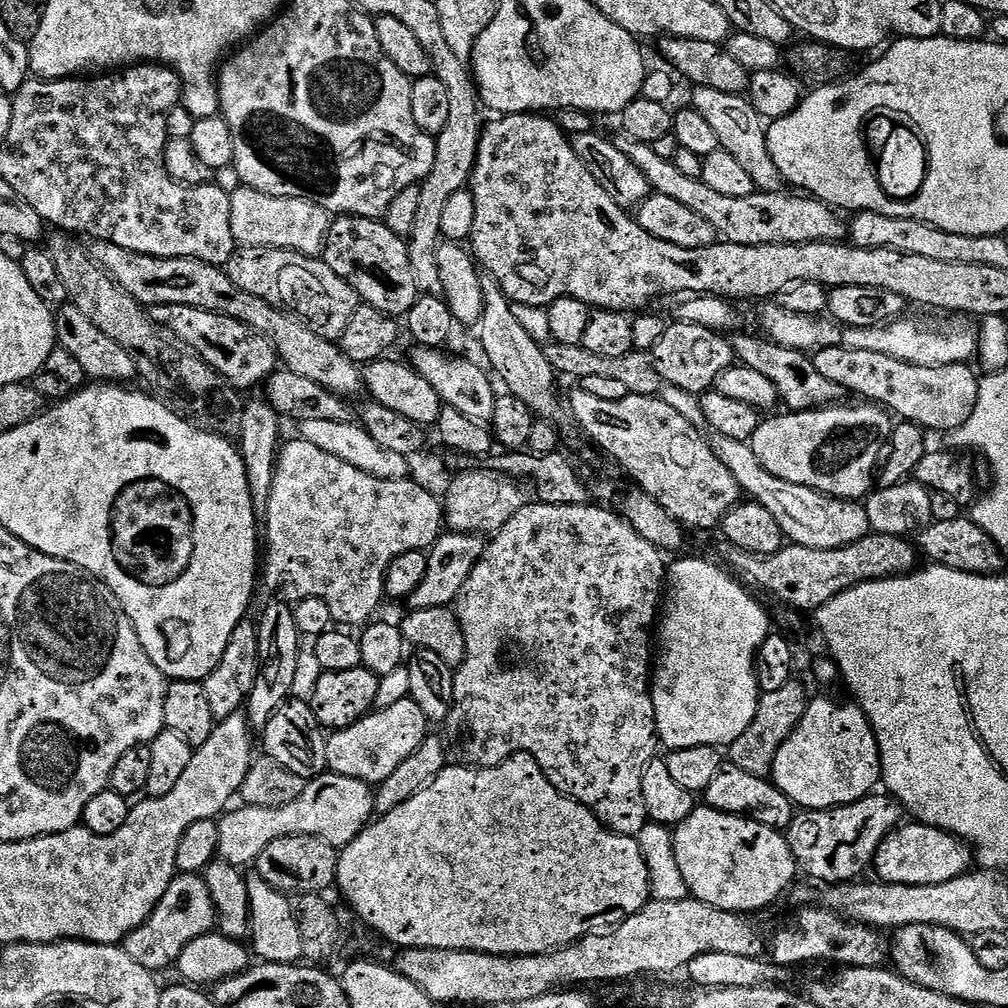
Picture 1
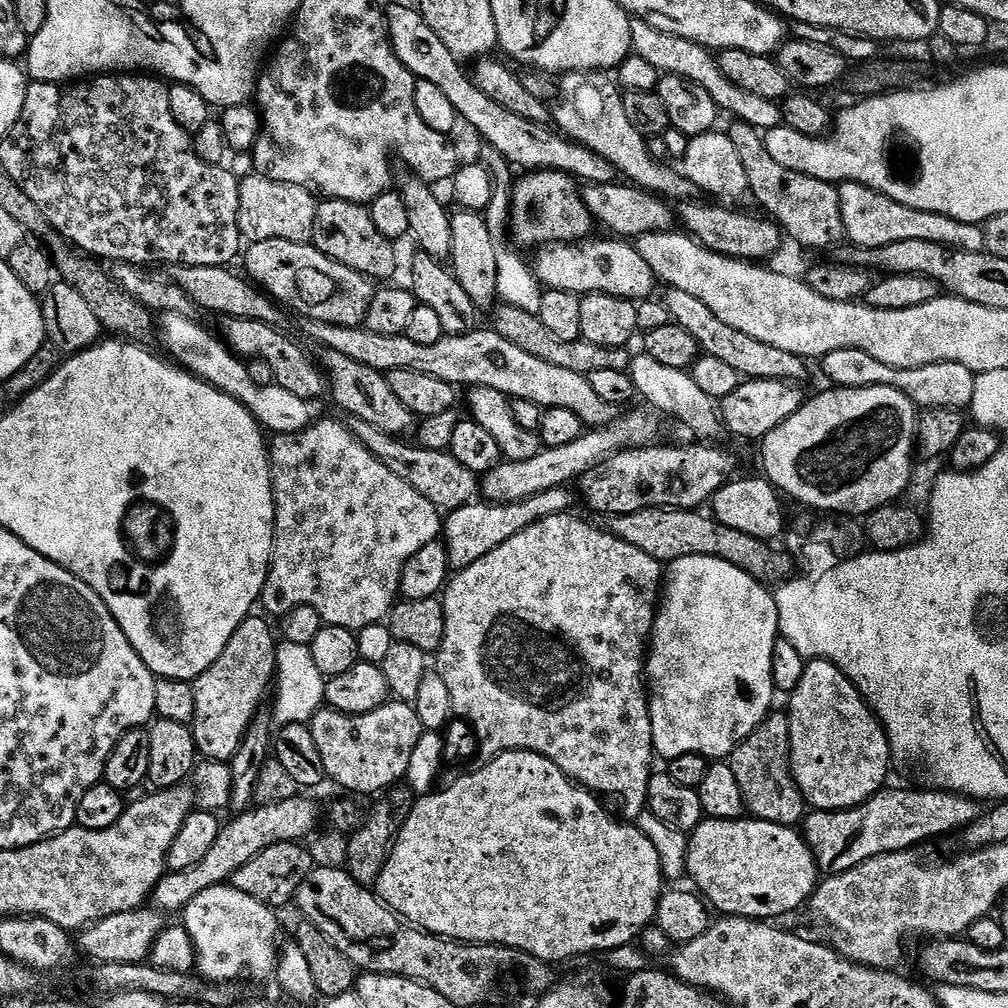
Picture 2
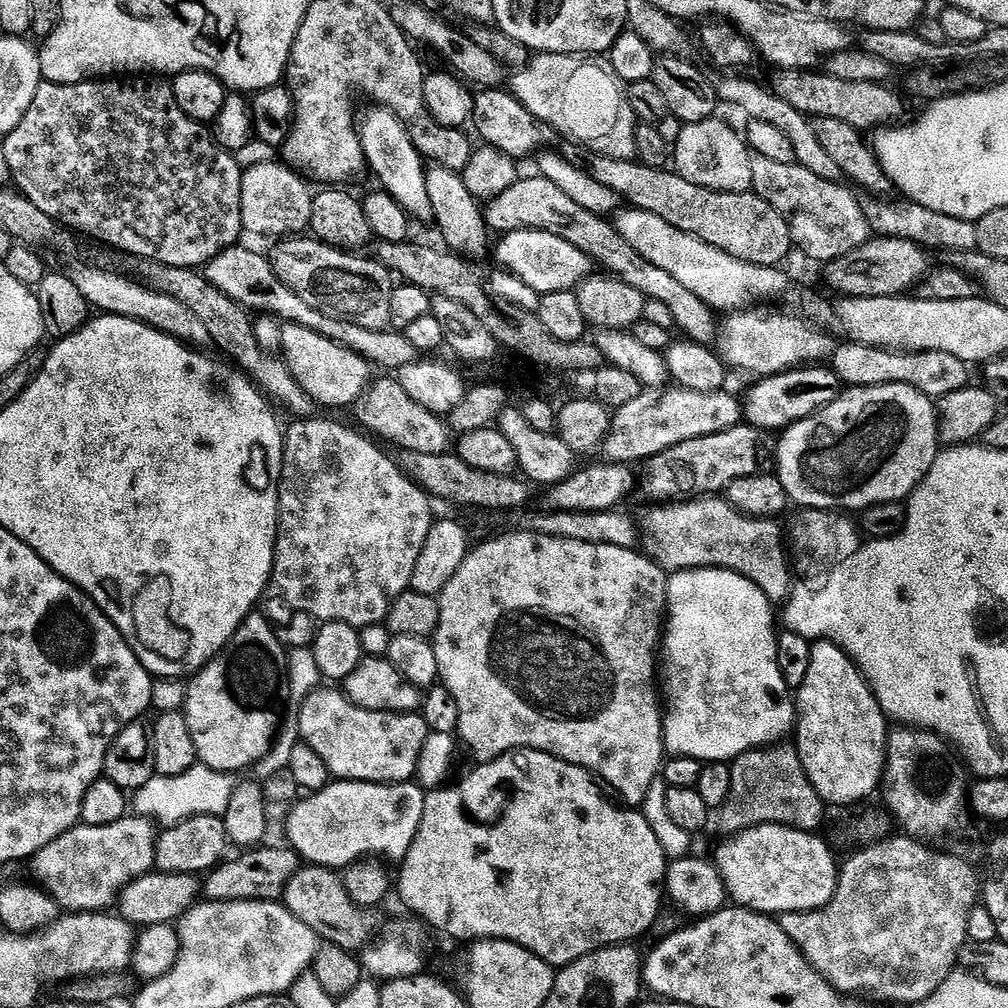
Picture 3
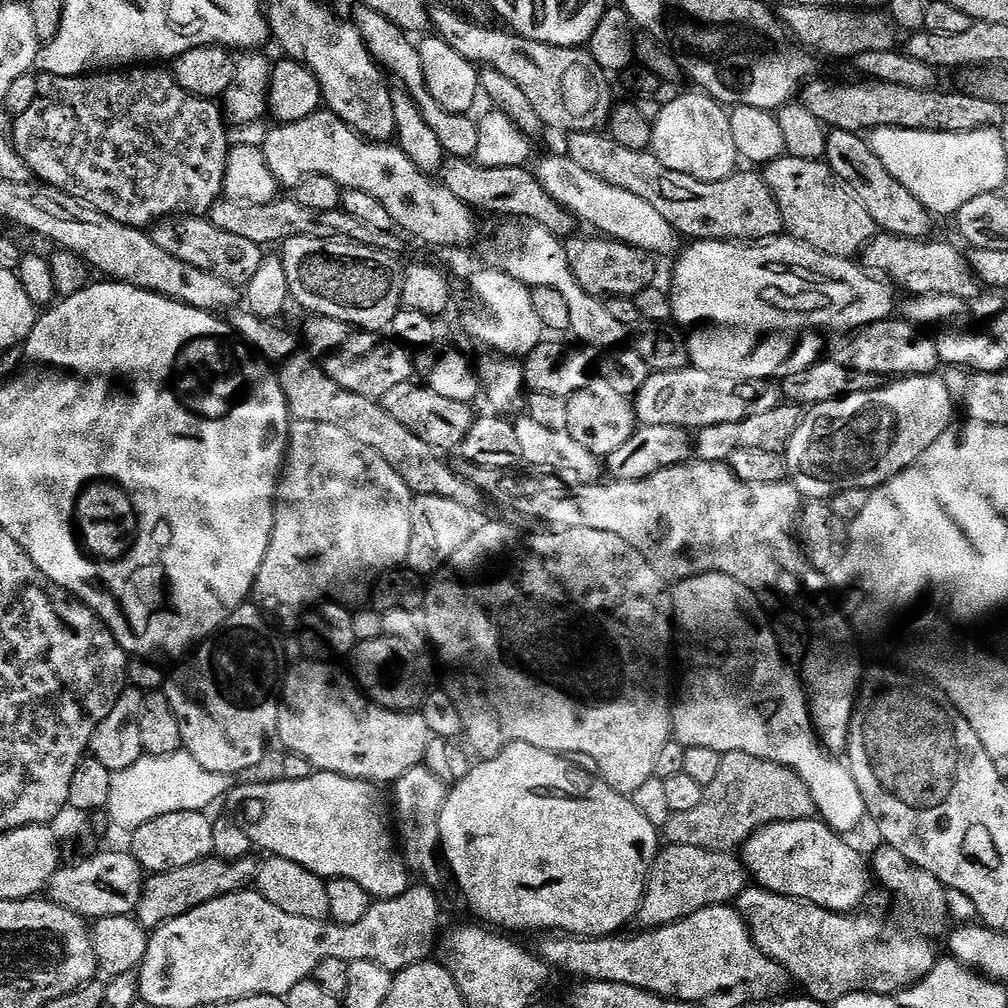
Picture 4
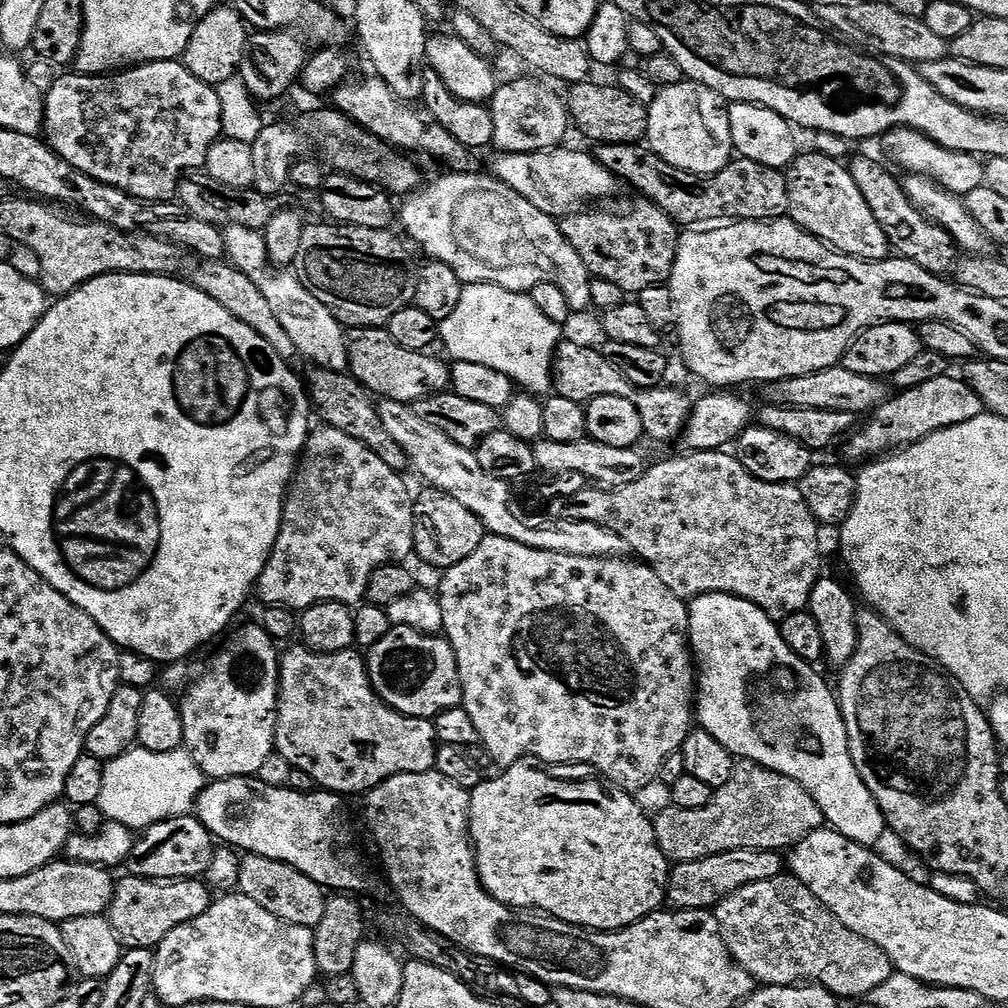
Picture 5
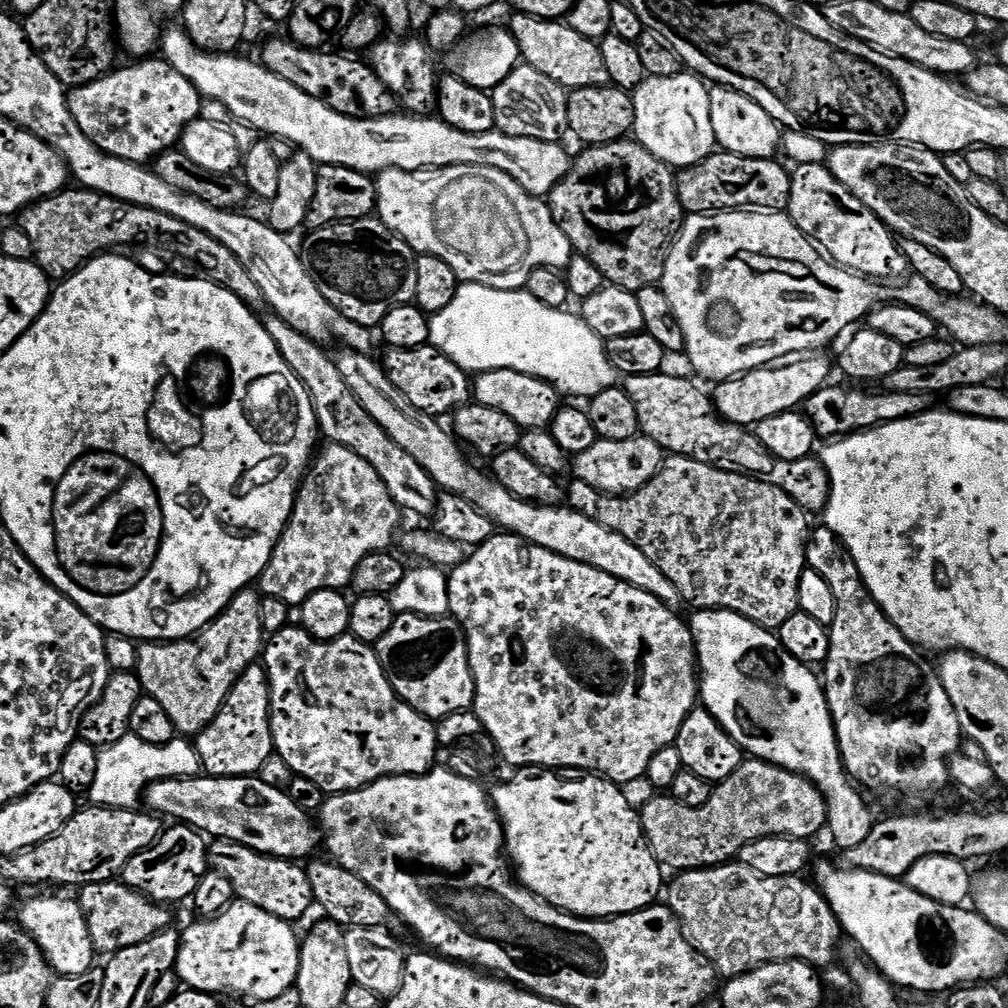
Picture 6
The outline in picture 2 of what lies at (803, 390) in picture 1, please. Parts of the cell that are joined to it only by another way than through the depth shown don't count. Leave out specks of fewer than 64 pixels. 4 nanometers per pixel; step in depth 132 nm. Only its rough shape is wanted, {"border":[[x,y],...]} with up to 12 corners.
{"border":[[668,288],[671,323],[747,379],[804,381],[803,357],[726,326],[702,298]]}

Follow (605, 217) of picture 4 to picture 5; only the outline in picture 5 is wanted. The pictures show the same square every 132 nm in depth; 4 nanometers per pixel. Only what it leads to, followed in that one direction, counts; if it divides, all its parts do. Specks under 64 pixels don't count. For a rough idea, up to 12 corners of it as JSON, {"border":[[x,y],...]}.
{"border":[[569,146],[495,153],[491,173],[563,218],[618,187]]}

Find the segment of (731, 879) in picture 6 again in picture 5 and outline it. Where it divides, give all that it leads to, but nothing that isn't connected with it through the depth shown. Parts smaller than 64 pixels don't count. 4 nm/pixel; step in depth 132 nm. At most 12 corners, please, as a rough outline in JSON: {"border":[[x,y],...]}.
{"border":[[791,874],[714,915],[764,986],[866,998],[894,971]]}

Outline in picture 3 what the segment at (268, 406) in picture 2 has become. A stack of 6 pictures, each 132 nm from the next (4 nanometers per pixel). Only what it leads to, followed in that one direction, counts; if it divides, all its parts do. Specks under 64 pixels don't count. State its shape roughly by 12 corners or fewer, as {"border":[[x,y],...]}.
{"border":[[72,264],[66,275],[88,305],[177,338],[198,318],[120,272]]}

